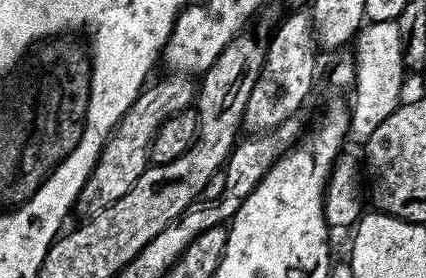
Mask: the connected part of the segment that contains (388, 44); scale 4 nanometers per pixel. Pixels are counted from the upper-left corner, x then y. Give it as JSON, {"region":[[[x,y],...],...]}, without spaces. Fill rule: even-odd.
{"region":[[[383,20],[368,22],[356,34],[353,46],[355,55],[355,80],[353,91],[355,99],[351,102],[348,116],[347,138],[350,144],[365,145],[369,136],[373,135],[381,125],[402,104],[403,97],[403,48],[401,47],[401,31],[398,21]]]}

